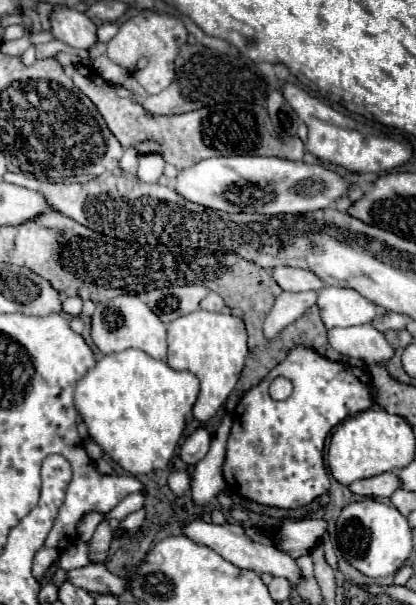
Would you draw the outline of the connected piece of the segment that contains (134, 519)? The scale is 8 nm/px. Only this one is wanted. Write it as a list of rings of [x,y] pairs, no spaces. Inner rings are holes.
[[[142,507],[142,509],[138,509],[138,511],[134,511],[134,513],[130,513],[122,523],[120,523],[120,529],[124,529],[124,531],[130,531],[130,533],[134,533],[142,523],[144,523],[144,517],[146,517],[146,509]]]

